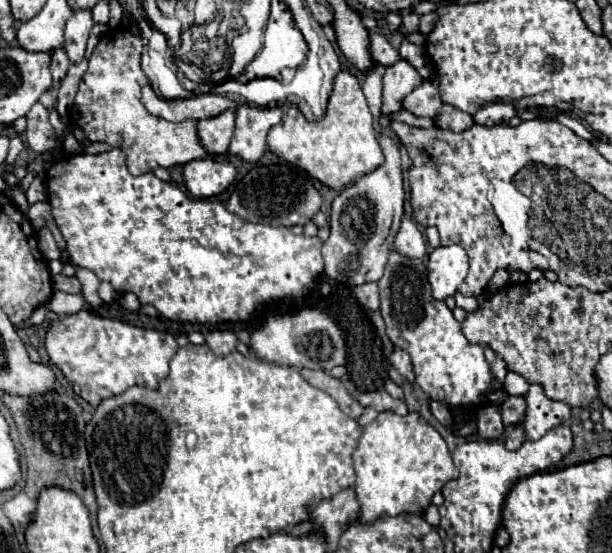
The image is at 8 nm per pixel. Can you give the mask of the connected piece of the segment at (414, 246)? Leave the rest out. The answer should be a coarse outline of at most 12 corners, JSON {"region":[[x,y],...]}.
{"region":[[402,218],[394,250],[426,258],[424,236],[414,220]]}

